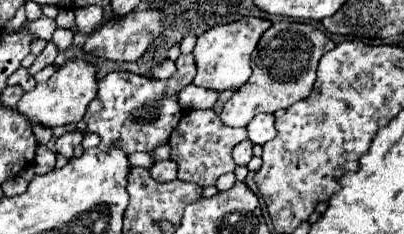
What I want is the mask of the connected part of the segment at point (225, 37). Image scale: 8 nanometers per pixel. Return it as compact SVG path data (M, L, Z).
M247 18L247 20L215 26L207 30L203 36L199 36L193 50L195 64L197 64L197 74L193 78L193 84L207 90L217 90L217 92L241 88L251 76L251 52L255 50L259 38L269 26L271 22L267 20Z

